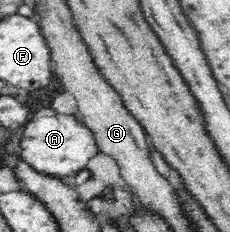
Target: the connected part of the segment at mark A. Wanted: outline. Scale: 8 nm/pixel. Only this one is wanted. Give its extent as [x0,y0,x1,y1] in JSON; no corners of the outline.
[20,108,99,182]

